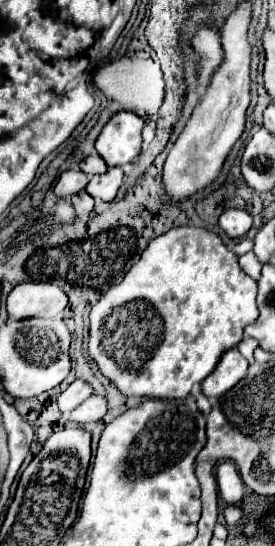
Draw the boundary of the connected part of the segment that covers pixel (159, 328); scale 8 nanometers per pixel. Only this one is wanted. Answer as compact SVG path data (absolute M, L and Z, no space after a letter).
M174 227L152 239L138 265L92 307L88 351L124 395L184 399L194 383L214 371L222 353L240 343L244 327L256 317L256 281L240 269L238 257L226 249L222 239L202 227Z

